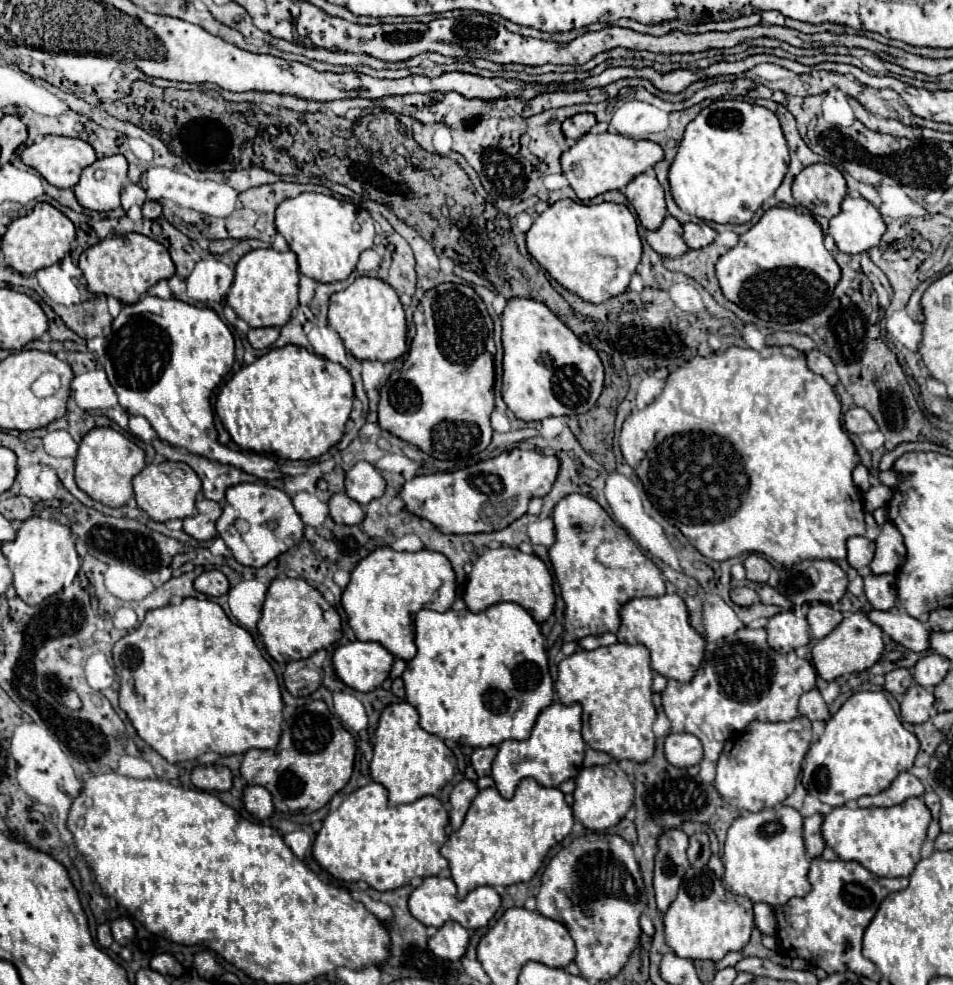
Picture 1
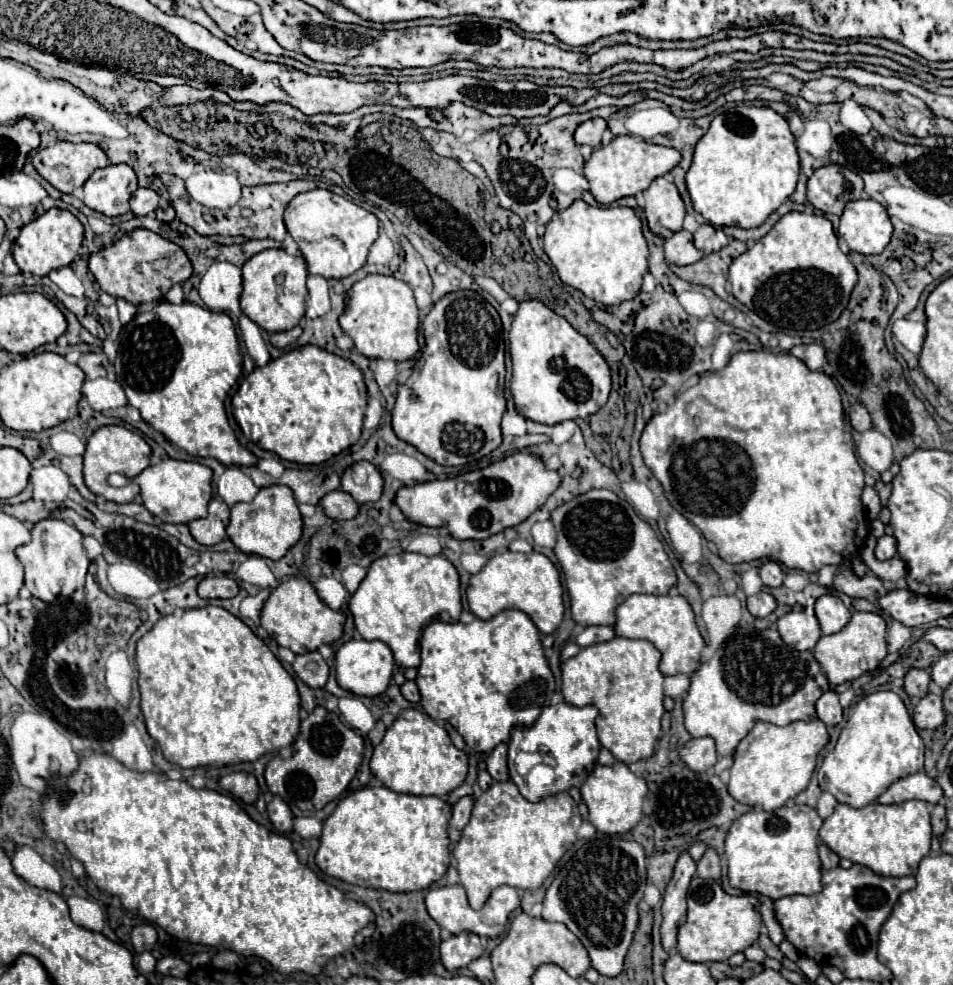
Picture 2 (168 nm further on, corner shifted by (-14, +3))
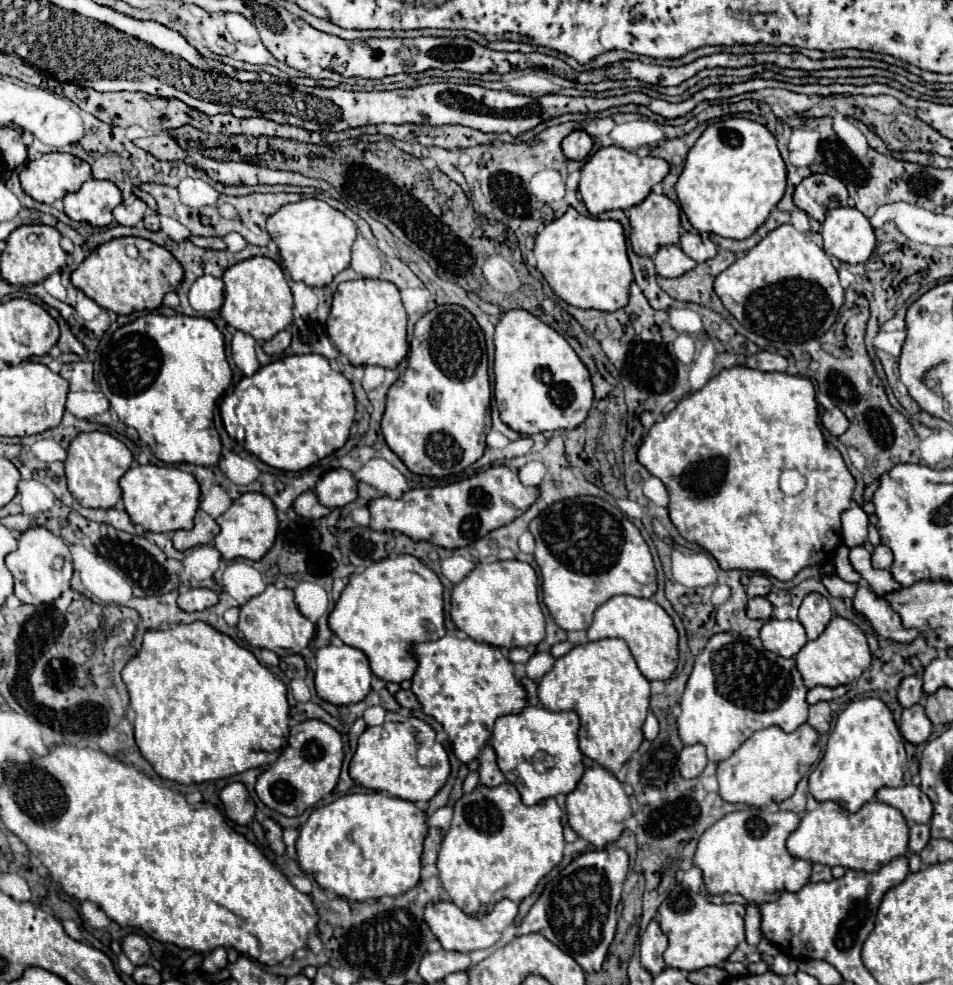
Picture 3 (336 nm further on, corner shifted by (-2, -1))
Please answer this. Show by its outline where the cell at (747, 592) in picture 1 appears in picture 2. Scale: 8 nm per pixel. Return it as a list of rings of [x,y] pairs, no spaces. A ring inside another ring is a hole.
[[[764,590],[758,592],[758,594],[754,594],[754,596],[748,596],[748,610],[750,610],[750,614],[756,616],[756,618],[768,616],[770,612],[774,612],[776,606],[778,606],[776,598],[774,598],[772,594],[764,592]]]

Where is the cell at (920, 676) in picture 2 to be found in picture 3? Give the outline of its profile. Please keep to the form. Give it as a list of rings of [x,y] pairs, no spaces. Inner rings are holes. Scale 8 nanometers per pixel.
[[[906,676],[898,686],[898,702],[904,708],[918,704],[922,698],[922,680],[918,676]]]

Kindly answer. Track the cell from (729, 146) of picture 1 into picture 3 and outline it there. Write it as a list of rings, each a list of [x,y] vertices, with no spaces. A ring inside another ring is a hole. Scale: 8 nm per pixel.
[[[740,116],[716,118],[690,148],[676,182],[678,202],[700,234],[744,240],[768,218],[786,190],[786,164],[772,132]]]

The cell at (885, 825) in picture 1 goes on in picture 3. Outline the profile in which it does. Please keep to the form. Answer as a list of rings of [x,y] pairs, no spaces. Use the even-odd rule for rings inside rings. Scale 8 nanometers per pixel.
[[[878,800],[866,802],[856,814],[850,814],[836,802],[820,802],[816,810],[802,816],[800,826],[790,834],[786,846],[792,856],[808,862],[844,866],[862,872],[878,872],[884,864],[906,856],[908,832],[910,830],[902,812]]]

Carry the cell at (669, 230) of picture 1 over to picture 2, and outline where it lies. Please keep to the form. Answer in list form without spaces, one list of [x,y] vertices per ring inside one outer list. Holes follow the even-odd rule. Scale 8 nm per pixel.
[[[680,230],[676,232],[676,236],[664,240],[664,254],[668,264],[674,264],[674,266],[688,266],[698,262],[704,256],[704,252],[700,252],[692,244],[692,234],[686,230]]]

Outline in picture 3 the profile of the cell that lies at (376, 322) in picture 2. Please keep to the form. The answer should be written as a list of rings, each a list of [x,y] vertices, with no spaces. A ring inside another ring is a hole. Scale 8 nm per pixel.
[[[358,278],[338,286],[330,316],[326,320],[326,332],[334,346],[350,360],[350,364],[398,368],[400,360],[408,354],[407,321],[400,292],[392,282]]]

